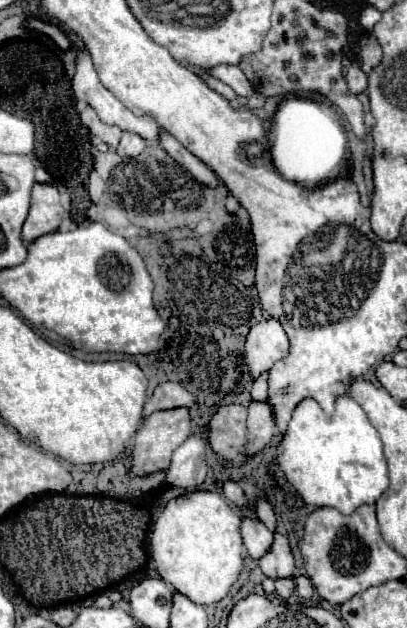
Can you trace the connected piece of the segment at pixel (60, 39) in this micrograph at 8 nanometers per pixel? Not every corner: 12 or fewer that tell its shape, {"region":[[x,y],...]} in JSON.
{"region":[[32,19],[28,25],[50,35],[60,49],[68,49],[70,41],[58,27]]}

